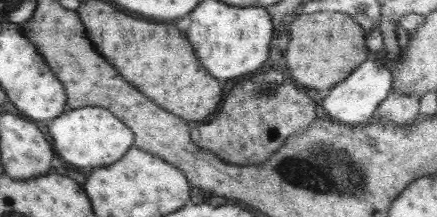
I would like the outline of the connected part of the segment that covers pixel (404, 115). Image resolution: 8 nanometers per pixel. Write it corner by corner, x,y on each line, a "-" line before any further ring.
391,91
390,94
377,106
375,113
379,117
385,117
400,126
412,124
421,119
419,113
419,95
399,94

